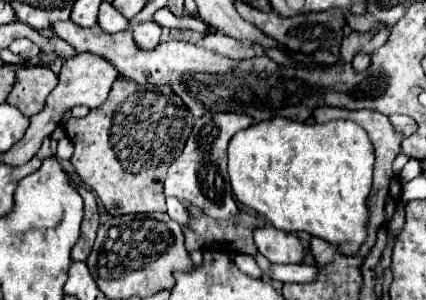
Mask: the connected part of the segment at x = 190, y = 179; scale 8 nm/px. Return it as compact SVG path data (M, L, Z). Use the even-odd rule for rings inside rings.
M215 112L197 118L181 156L167 170L163 194L175 196L181 202L193 202L211 218L219 220L235 218L239 214L239 208L237 202L233 200L227 176L227 144L235 132L247 128L251 122L253 122L251 116L237 112Z

